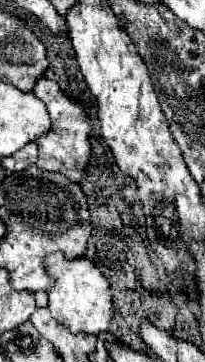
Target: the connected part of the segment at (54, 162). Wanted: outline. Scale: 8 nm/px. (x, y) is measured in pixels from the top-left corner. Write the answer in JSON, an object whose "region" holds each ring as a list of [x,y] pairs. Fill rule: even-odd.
{"region":[[[42,77],[34,91],[38,99],[44,101],[44,105],[48,107],[48,113],[52,117],[52,131],[42,135],[42,139],[36,139],[36,145],[38,145],[38,161],[36,165],[44,171],[58,171],[62,175],[66,175],[68,179],[80,183],[82,177],[86,175],[86,167],[90,163],[90,123],[88,123],[88,117],[80,111],[80,107],[74,103],[72,97],[68,97],[60,85],[56,81],[50,81],[46,77]]]}

